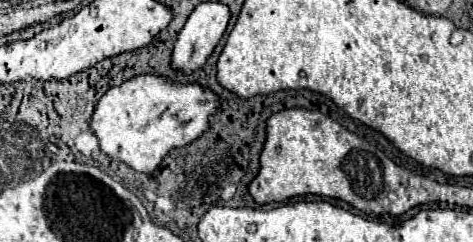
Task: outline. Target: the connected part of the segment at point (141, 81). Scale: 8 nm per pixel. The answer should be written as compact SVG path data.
M140 75L108 89L94 107L90 127L98 137L102 153L122 161L138 173L152 173L174 147L196 141L206 129L208 119L220 111L214 91L200 85L176 85L158 75Z

